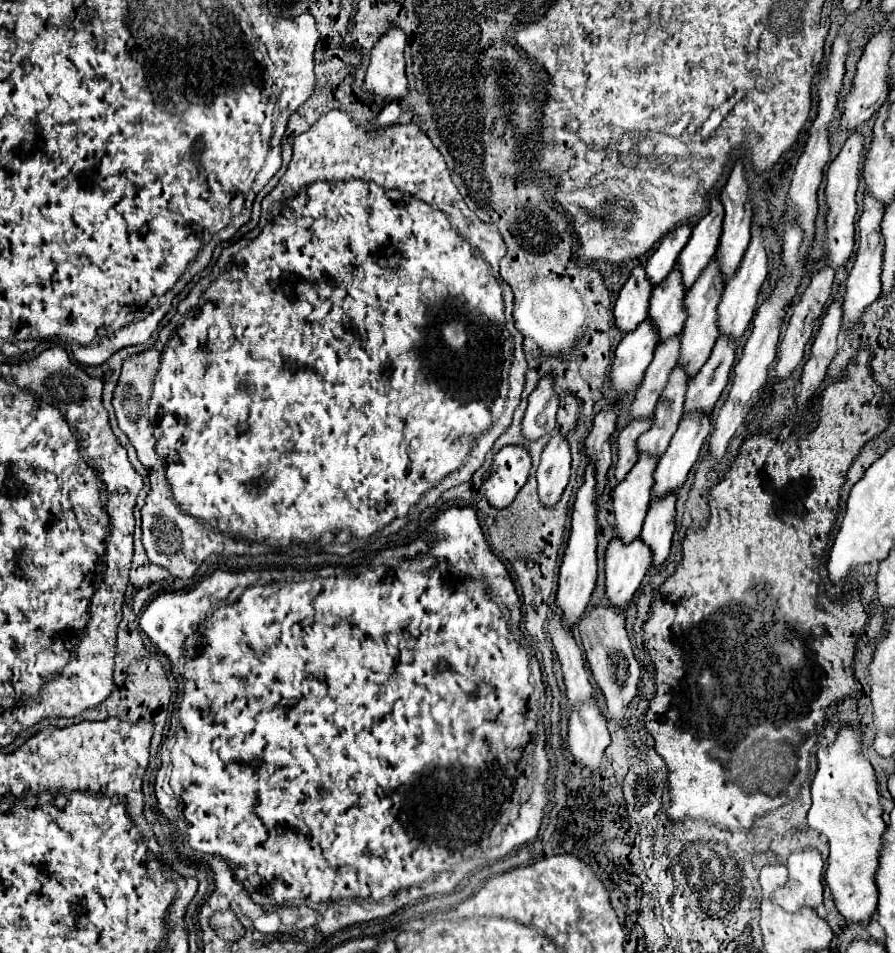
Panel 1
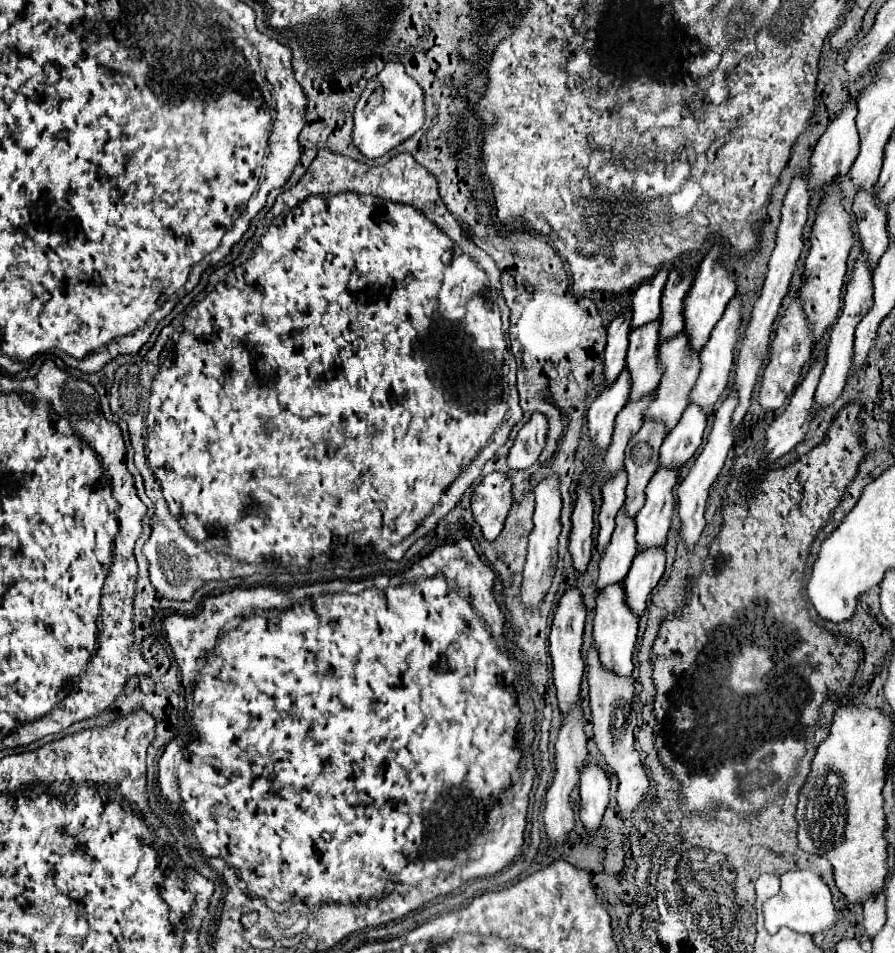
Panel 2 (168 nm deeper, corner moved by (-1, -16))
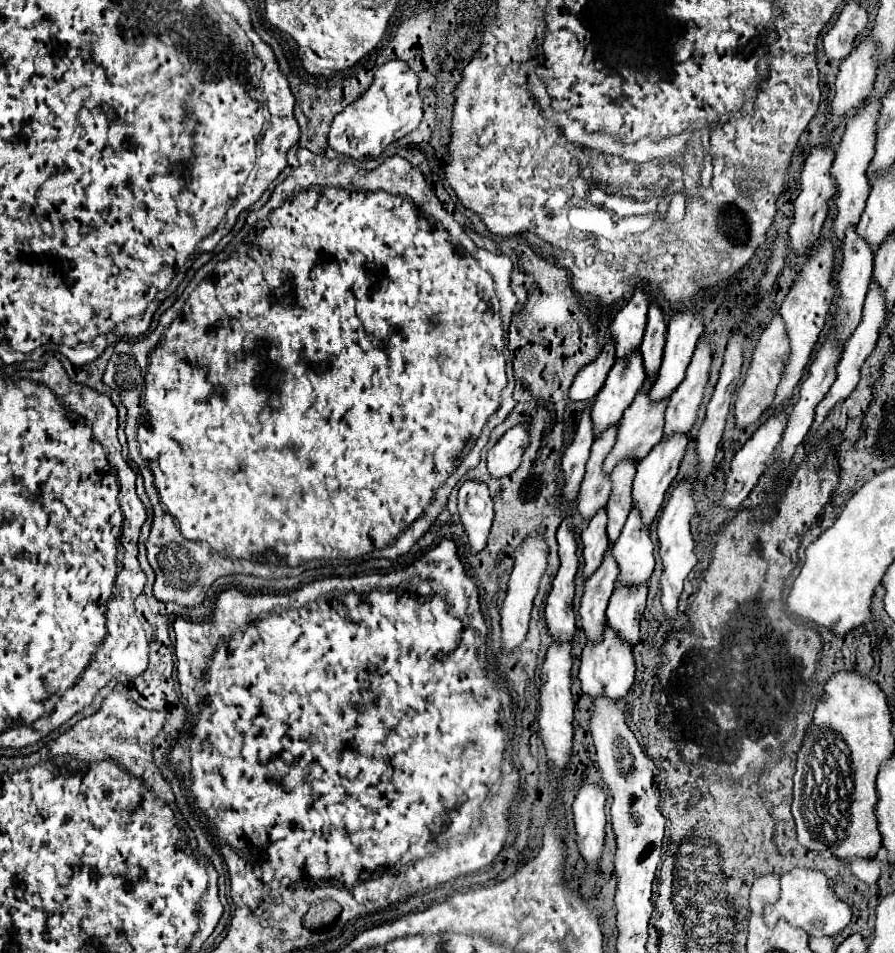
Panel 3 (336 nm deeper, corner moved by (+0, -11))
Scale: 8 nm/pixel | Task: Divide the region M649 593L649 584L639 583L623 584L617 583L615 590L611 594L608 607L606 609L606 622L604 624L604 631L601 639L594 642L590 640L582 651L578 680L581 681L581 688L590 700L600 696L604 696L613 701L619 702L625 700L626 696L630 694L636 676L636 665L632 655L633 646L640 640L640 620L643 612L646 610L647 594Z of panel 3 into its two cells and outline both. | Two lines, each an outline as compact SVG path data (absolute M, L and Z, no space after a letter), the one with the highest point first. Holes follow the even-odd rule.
M617 583L606 609L606 623L624 641L635 646L640 640L640 620L646 610L649 584Z
M604 624L604 631L601 639L594 642L590 640L582 651L578 680L581 681L581 688L590 700L604 696L613 701L625 700L630 694L636 676L636 665L632 655L633 646L618 635L617 631Z

